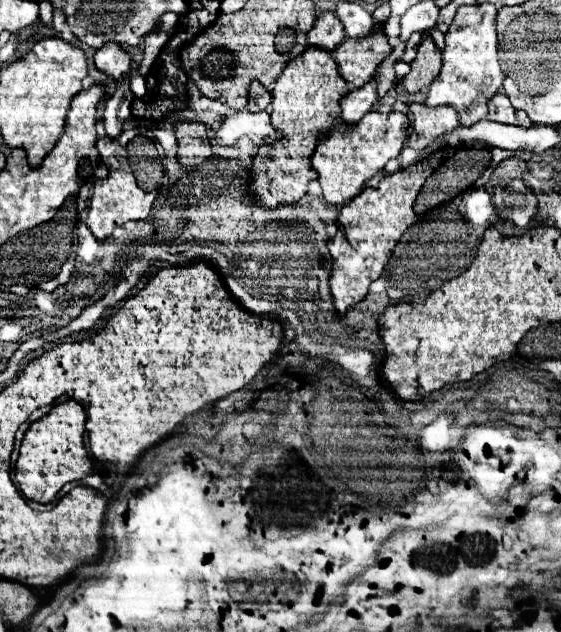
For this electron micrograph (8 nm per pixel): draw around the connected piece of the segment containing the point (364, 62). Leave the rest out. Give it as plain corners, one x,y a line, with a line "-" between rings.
377,24
369,36
347,38
339,44
339,48
333,50
333,58
337,60
339,70
343,70
343,78
349,84
355,84
353,88
359,88
375,76
377,66
389,52
391,46
383,32
383,24

